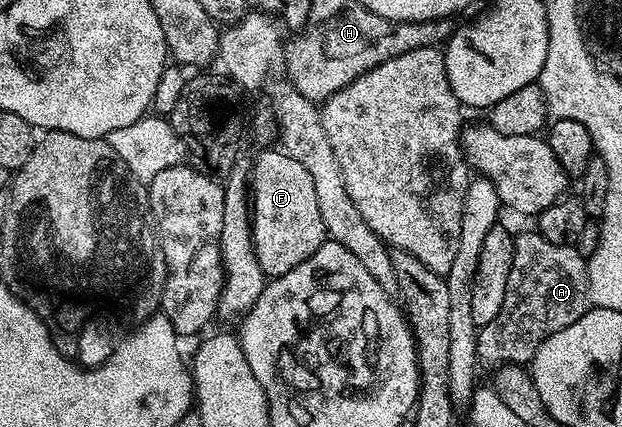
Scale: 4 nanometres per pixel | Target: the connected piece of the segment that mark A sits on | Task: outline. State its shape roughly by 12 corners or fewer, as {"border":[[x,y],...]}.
{"border":[[518,235],[483,366],[533,364],[588,310],[584,255]]}

